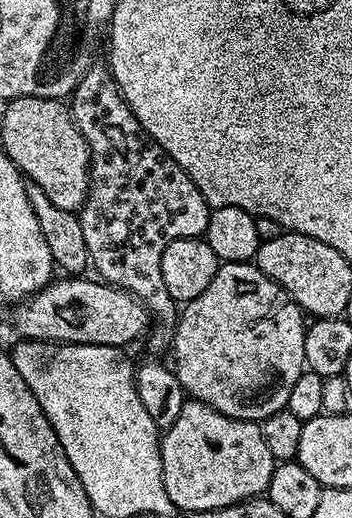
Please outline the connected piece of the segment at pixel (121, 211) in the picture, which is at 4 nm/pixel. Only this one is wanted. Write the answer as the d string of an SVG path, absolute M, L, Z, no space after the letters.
M108 64L90 65L73 89L72 101L73 121L89 148L89 193L85 196L79 216L92 268L97 268L96 276L102 282L116 285L143 302L155 322L147 342L153 349L168 350L179 316L179 305L171 291L167 291L167 283L163 283L163 251L167 251L175 239L201 237L208 227L211 207L203 199L199 187L195 187L195 183L191 183L188 175L181 170L179 163L168 157L163 147L159 147L153 136L133 118L131 107L117 88Z

